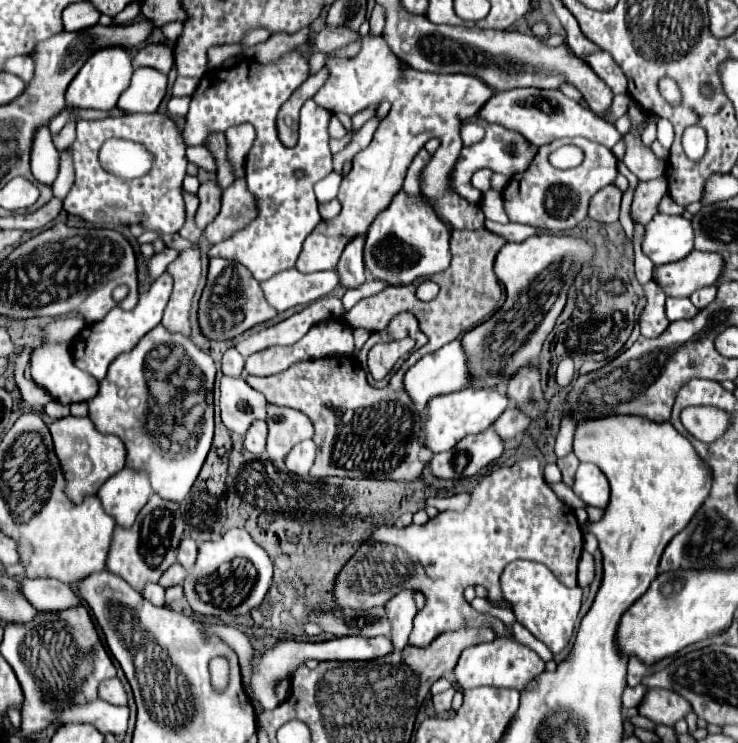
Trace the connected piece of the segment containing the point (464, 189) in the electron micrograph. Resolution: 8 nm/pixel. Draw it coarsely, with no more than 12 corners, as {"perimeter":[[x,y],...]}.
{"perimeter":[[486,124],[478,144],[462,148],[452,172],[454,190],[472,204],[482,192],[470,184],[480,168],[524,172],[534,148],[522,134]]}

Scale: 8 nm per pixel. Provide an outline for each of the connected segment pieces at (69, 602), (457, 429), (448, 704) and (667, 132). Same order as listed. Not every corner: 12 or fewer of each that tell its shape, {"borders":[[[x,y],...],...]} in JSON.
{"borders":[[[22,578],[22,596],[38,610],[78,604],[72,586],[50,578]],[[466,388],[428,404],[426,448],[450,450],[508,408],[496,388]],[[454,688],[432,696],[438,716],[452,710]],[[658,120],[658,138],[664,148],[670,148],[674,130],[668,120]]]}

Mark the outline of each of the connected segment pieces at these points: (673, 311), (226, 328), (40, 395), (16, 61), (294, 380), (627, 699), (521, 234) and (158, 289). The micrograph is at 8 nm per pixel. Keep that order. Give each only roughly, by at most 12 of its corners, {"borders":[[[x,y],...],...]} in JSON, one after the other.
{"borders":[[[668,298],[670,322],[694,318],[696,308],[688,298]],[[210,258],[200,328],[230,340],[274,318],[258,280]],[[24,376],[16,378],[22,400],[40,410],[52,400],[44,388]],[[30,56],[10,58],[8,72],[20,76],[24,84],[34,78],[34,62]],[[336,356],[244,380],[314,424],[312,476],[414,480],[402,386]],[[626,686],[622,694],[622,708],[638,706],[646,686]],[[486,220],[486,228],[504,236],[506,242],[524,242],[538,234],[526,224],[496,224]],[[164,272],[134,310],[112,308],[74,338],[74,364],[108,364],[156,328],[172,292]]]}

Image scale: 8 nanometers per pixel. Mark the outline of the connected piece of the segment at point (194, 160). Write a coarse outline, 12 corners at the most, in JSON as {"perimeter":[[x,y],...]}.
{"perimeter":[[202,146],[188,148],[186,158],[200,170],[216,174],[216,162]]}

